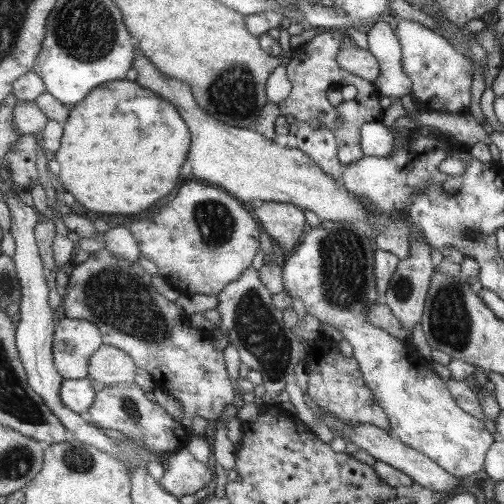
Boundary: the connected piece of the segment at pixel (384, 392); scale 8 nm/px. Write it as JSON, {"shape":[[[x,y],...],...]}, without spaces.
{"shape":[[[322,220],[320,225],[309,227],[296,248],[298,249],[295,252],[283,257],[281,261],[282,290],[291,299],[298,298],[303,303],[306,314],[339,331],[341,338],[349,342],[352,346],[352,357],[358,361],[362,378],[366,386],[370,387],[374,401],[386,413],[393,436],[427,455],[427,458],[434,460],[443,470],[458,479],[471,474],[481,476],[486,452],[495,441],[494,437],[485,429],[481,420],[455,406],[453,398],[449,398],[445,384],[435,374],[427,372],[427,368],[423,366],[417,366],[419,358],[409,358],[411,350],[405,344],[401,344],[389,332],[367,322],[363,316],[370,306],[382,301],[376,288],[374,254],[371,242],[363,234],[363,224],[355,224],[355,221]]]}

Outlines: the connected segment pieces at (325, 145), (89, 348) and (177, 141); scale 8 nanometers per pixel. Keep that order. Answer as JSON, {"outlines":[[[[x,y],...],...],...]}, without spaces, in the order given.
{"outlines":[[[[294,120],[286,134],[286,147],[303,151],[325,175],[335,182],[341,177],[341,163],[336,157],[336,140],[333,133],[323,126],[311,128],[308,122]]],[[[64,318],[57,324],[54,339],[55,364],[64,378],[73,380],[88,378],[91,359],[104,345],[102,330],[85,320]]],[[[125,79],[103,83],[93,89],[85,102],[75,106],[70,116],[64,126],[63,146],[57,152],[57,160],[63,166],[61,180],[89,210],[105,214],[137,214],[147,210],[155,200],[167,196],[177,184],[179,168],[189,150],[190,131],[169,102],[137,86],[135,81]]]]}

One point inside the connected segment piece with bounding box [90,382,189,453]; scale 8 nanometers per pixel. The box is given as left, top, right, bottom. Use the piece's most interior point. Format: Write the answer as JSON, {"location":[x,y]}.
{"location":[122,407]}

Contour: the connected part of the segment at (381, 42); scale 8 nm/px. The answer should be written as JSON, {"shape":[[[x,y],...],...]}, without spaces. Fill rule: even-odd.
{"shape":[[[380,19],[370,27],[367,36],[367,51],[375,56],[379,76],[372,81],[380,97],[401,99],[411,94],[409,78],[403,73],[400,62],[400,45],[391,20]]]}

